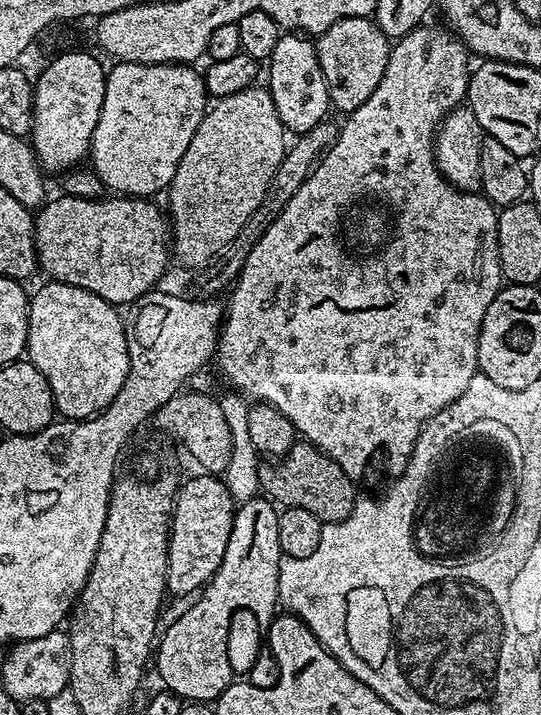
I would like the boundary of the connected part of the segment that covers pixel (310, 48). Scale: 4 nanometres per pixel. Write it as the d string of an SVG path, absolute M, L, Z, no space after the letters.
M281 35L274 54L266 62L268 81L266 87L274 98L274 110L289 133L299 134L314 130L314 126L325 123L327 112L330 112L326 78L320 69L316 57L316 45L307 35Z

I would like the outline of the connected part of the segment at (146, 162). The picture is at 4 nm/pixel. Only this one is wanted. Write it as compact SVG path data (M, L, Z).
M116 62L111 66L113 68L109 67L106 72L108 81L102 102L102 114L98 118L98 126L94 126L94 134L92 135L90 167L93 172L98 174L98 178L102 178L105 189L133 198L152 198L155 197L155 192L163 193L167 189L168 183L174 178L174 170L178 166L182 154L186 154L186 146L190 146L190 138L194 138L194 130L198 130L205 112L210 107L208 88L204 85L203 75L199 71L195 72L195 67L186 64L122 64Z

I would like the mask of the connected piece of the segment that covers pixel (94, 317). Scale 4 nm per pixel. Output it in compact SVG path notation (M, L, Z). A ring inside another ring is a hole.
M44 282L40 289L30 296L28 305L28 347L26 349L27 359L42 374L42 378L46 378L46 382L52 391L52 401L56 404L56 412L61 417L70 420L86 420L95 418L110 406L110 402L114 402L114 398L118 394L118 390L122 390L122 382L126 382L126 374L128 373L128 334L126 331L125 321L119 316L117 309L113 305L108 304L102 298L98 298L98 294L94 294L90 290L82 290L78 286L70 286L69 284L58 284L55 282Z

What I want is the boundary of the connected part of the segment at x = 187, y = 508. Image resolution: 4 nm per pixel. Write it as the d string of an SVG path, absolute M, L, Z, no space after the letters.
M196 474L179 485L172 506L172 527L168 534L167 591L176 596L199 593L222 566L226 542L230 542L232 519L238 504L223 479L216 474Z

